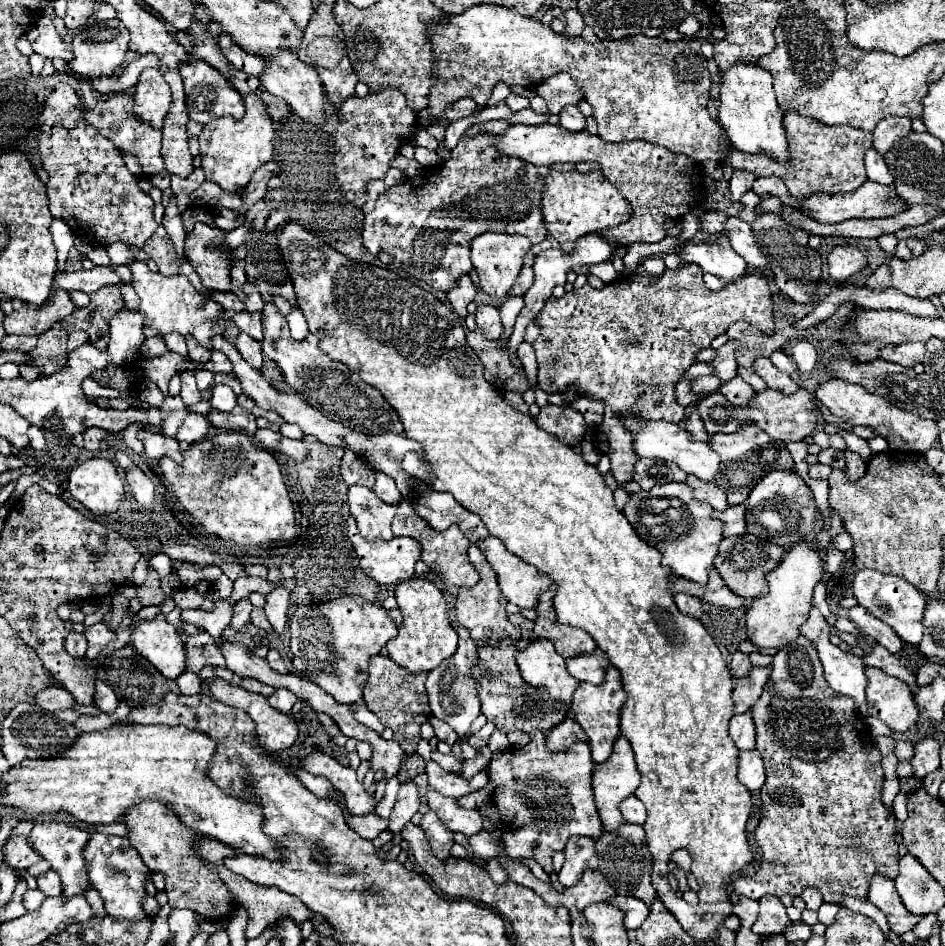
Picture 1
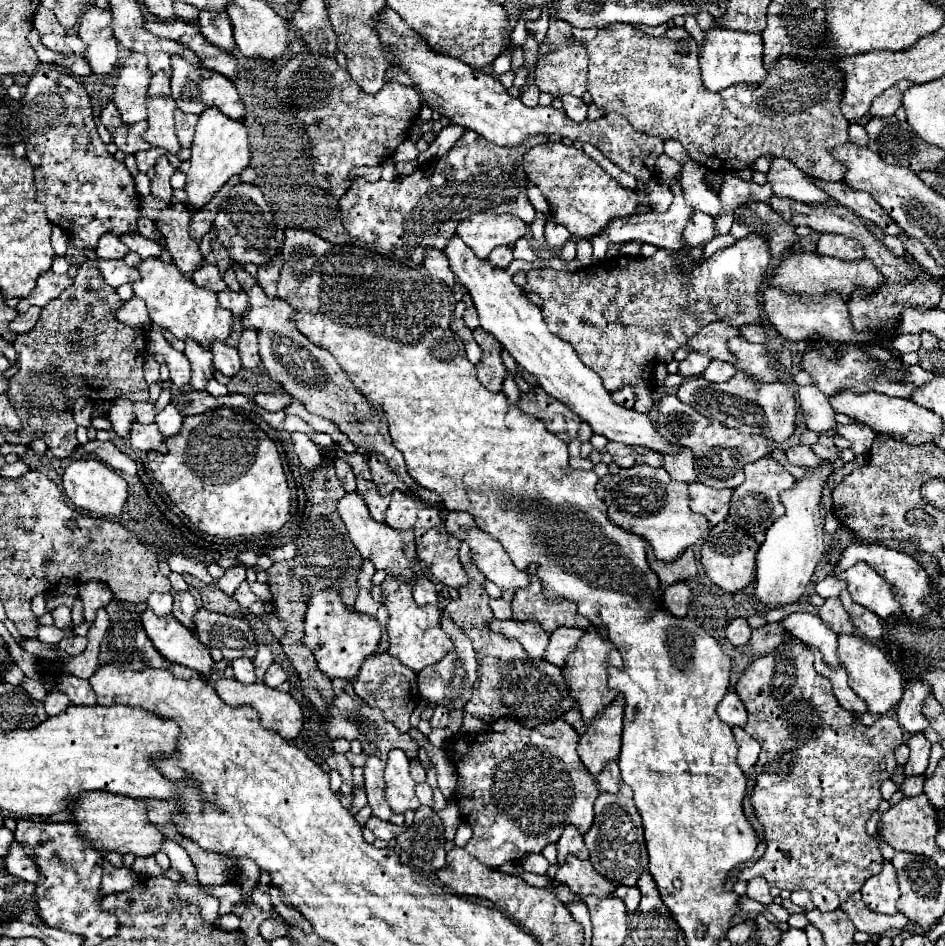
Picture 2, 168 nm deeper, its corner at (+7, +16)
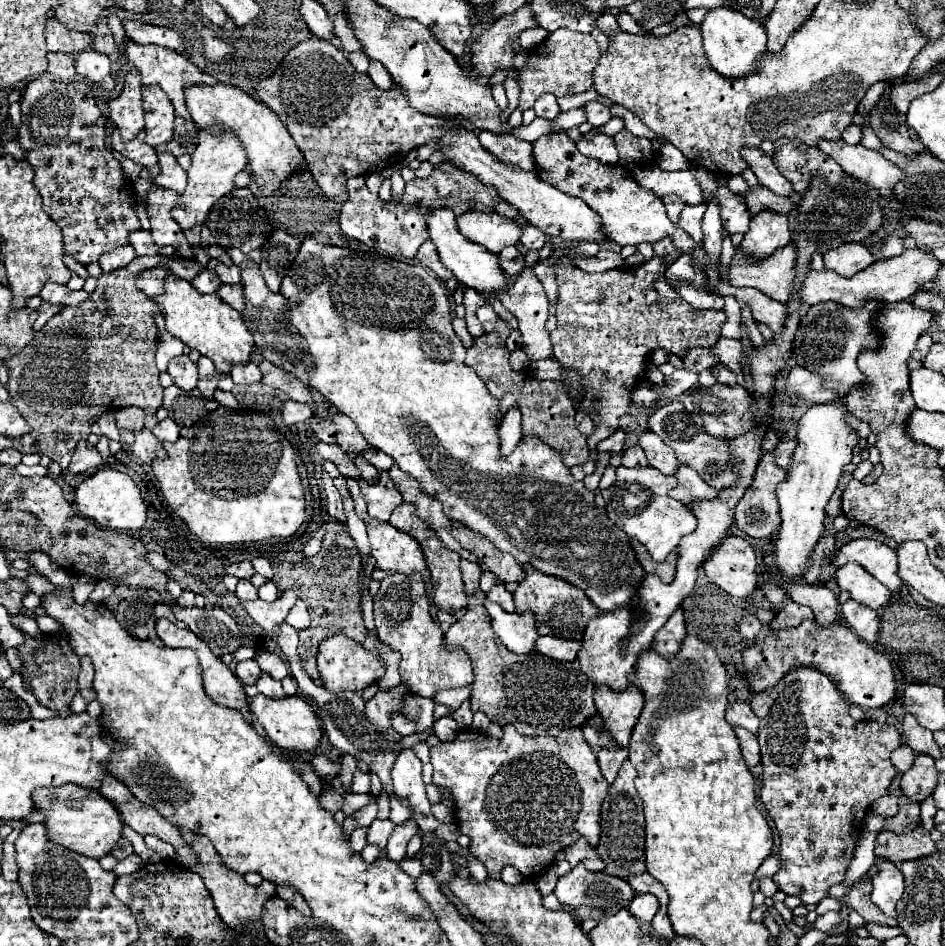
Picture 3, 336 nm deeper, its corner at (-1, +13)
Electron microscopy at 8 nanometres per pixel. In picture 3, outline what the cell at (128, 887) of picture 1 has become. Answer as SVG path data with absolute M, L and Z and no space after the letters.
M132 853L130 857L126 857L124 861L120 861L120 863L114 867L114 873L116 873L118 877L120 877L120 875L128 875L128 873L138 871L142 865L144 865L142 859L140 859L136 853Z

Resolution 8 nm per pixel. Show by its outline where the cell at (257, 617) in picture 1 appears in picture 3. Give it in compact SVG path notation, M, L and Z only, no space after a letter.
M240 579L240 581L238 581L238 587L236 587L234 593L236 593L238 599L242 599L242 601L258 599L258 591L256 591L256 587L254 587L248 579Z

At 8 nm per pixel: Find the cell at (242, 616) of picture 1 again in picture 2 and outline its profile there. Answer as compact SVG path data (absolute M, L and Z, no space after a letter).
M234 566L234 568L228 568L222 578L214 580L214 586L218 586L224 594L234 596L234 590L236 590L244 580L246 580L246 568L244 568L244 566Z

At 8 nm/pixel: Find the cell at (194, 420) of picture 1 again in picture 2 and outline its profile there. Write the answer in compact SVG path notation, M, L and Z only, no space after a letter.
M168 404L168 406L156 416L158 430L160 430L166 438L178 434L180 428L182 428L182 422L184 422L184 416L182 416L182 412L178 410L176 404Z

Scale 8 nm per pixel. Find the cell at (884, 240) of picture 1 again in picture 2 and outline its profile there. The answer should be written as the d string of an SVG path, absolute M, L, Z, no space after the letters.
M818 182L838 204L850 208L854 214L874 222L876 226L880 226L884 230L884 234L892 234L892 236L900 236L902 228L898 228L898 224L884 212L884 208L866 192L858 192L848 188L844 182Z

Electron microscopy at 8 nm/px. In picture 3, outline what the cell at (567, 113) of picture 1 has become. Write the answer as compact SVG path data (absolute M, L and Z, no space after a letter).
M600 101L586 103L586 115L588 115L588 123L592 123L594 127L602 127L612 117L610 115L610 107L608 105L602 105Z

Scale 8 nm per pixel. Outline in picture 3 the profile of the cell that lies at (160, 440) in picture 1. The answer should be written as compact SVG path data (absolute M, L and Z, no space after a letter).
M140 429L140 431L134 431L134 437L136 441L132 443L130 451L134 457L138 457L142 463L150 463L152 459L156 457L168 457L162 443L156 441L156 437L148 431L148 429Z

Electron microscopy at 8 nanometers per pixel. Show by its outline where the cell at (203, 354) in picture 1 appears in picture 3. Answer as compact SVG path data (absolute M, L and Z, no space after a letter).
M200 357L198 361L198 371L200 371L200 379L198 379L198 389L204 395L204 399L212 399L212 393L216 391L218 379L220 375L216 375L214 363L208 357Z

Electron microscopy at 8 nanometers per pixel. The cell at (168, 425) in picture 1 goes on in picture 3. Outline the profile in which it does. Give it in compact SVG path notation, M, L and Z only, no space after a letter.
M122 407L114 413L118 429L128 429L128 431L142 429L144 427L144 417L146 417L146 413L138 407Z

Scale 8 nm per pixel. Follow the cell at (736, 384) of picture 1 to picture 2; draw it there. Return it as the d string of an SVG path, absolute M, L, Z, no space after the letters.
M712 360L702 376L710 382L728 382L734 374L736 374L736 368L732 364L722 360Z

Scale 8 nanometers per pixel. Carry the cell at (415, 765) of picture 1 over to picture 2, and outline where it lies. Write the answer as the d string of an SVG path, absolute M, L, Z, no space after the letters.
M342 692L334 698L334 702L330 704L330 714L324 720L326 720L326 730L328 730L330 738L346 738L346 740L358 738L362 742L364 754L374 754L380 760L386 760L390 750L400 748L400 750L404 750L404 754L408 758L418 756L418 742L410 734L404 734L398 728L394 728L394 724L388 724L388 720L384 720L380 710L356 704L346 692Z

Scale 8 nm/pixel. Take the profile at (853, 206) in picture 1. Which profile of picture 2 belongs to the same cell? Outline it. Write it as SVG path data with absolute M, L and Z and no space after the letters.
M786 158L772 160L772 166L766 176L772 184L774 194L780 198L792 198L804 204L824 204L830 200L830 196L816 182L812 182Z

